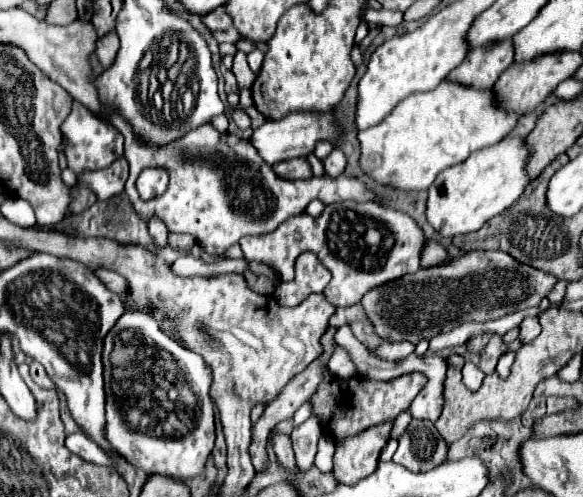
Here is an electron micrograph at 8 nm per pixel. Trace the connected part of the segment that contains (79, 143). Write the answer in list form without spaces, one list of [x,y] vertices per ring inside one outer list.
[[[74,101],[70,115],[62,123],[62,133],[68,137],[68,147],[64,149],[64,153],[68,159],[68,167],[74,173],[80,173],[84,169],[104,169],[124,153],[122,133],[118,133],[118,129],[114,129],[112,125],[102,123],[102,119],[98,121],[98,117],[78,101]]]

